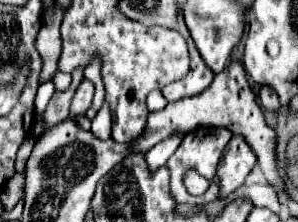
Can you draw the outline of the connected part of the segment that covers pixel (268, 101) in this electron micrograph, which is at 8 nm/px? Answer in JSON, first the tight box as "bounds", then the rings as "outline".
{"bounds":[257,86,281,114],"outline":[[[261,86],[257,93],[261,105],[273,114],[276,114],[281,108],[281,104],[276,92],[270,86]]]}

